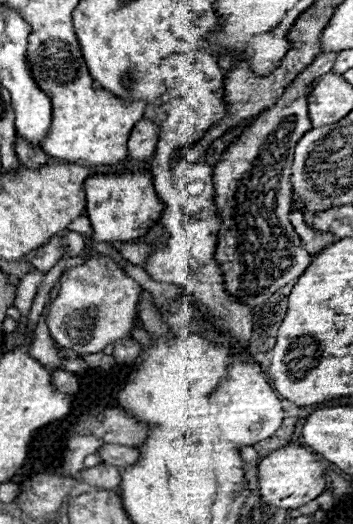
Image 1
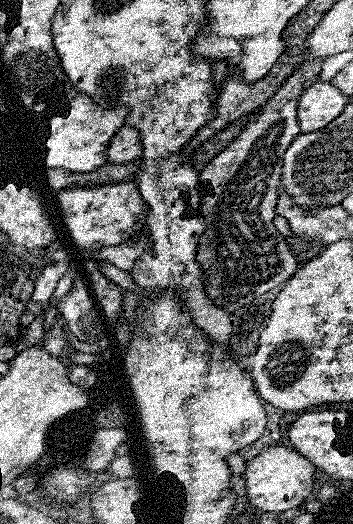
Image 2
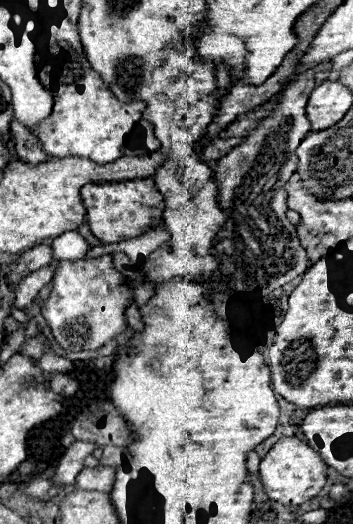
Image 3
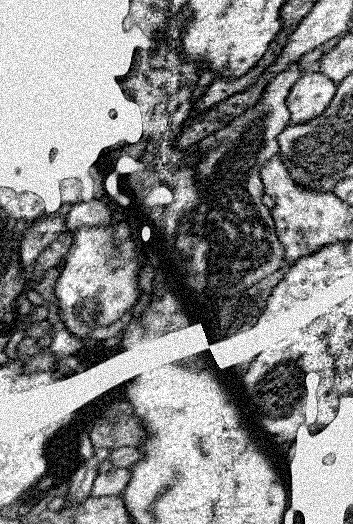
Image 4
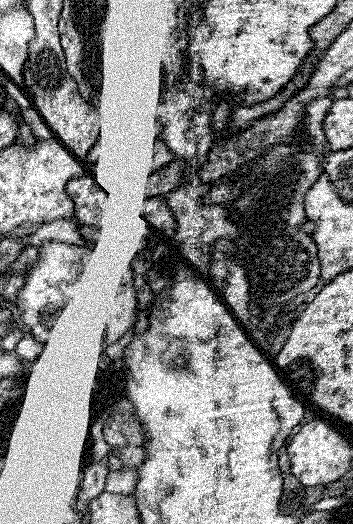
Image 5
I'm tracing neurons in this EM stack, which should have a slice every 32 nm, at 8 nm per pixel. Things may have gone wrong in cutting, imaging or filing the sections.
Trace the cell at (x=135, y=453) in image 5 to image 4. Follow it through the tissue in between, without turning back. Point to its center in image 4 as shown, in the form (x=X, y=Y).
(x=122, y=457)

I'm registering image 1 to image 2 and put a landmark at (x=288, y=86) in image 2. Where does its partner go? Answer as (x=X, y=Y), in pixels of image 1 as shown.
(x=297, y=83)

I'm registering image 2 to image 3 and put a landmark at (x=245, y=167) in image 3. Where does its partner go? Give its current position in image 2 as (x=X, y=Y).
(x=232, y=172)

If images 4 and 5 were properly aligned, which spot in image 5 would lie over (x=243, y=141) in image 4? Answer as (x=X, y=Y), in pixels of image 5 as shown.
(x=281, y=173)

